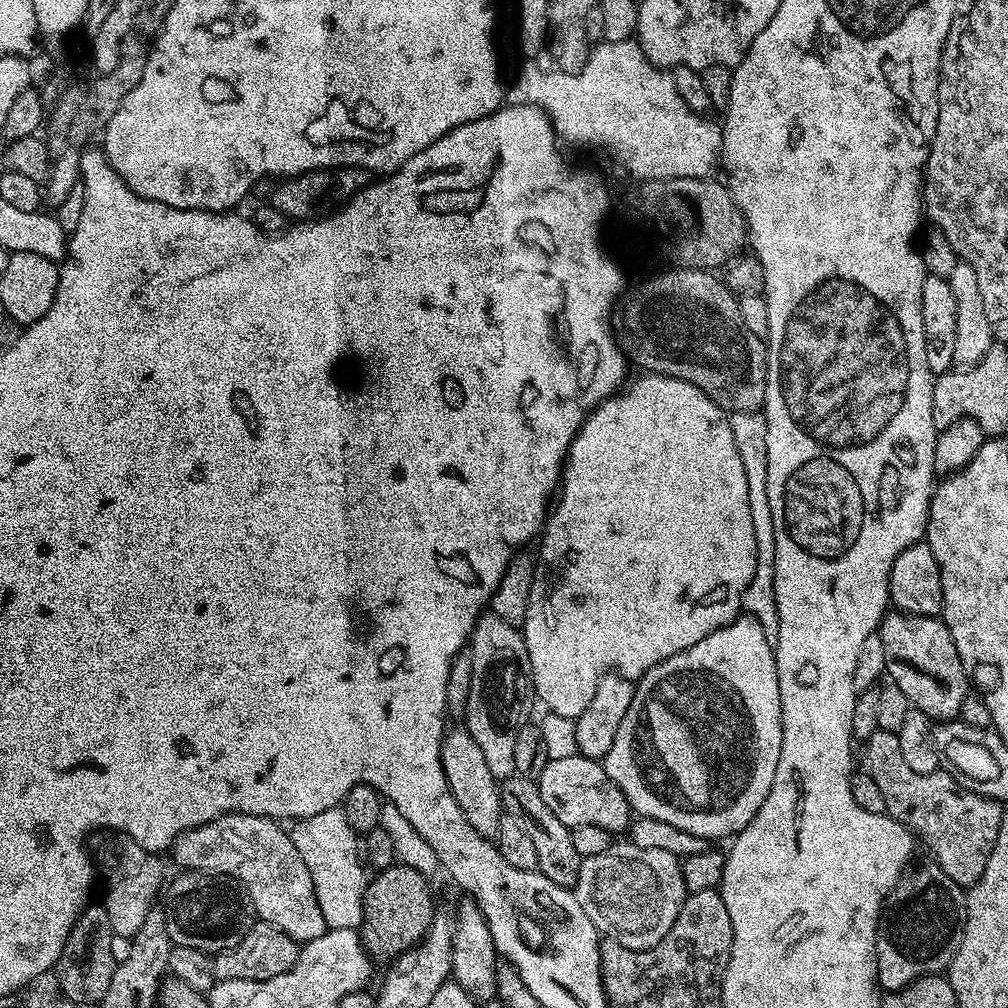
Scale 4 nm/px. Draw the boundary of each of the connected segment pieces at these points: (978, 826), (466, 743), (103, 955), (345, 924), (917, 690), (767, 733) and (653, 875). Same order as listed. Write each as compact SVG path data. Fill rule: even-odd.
M877 728L868 740L863 741L862 748L864 760L868 763L867 774L874 778L878 791L882 793L882 799L886 801L887 815L902 822L902 826L909 828L912 835L919 838L923 845L925 842L932 851L931 859L939 864L942 870L946 870L946 874L950 874L950 878L954 878L954 882L961 888L967 890L976 884L986 870L986 862L990 858L990 852L994 850L994 842L998 842L998 830L1002 826L1005 805L1001 801L991 800L966 790L947 770L937 770L930 774L917 774L910 770L906 758L902 758L899 735L890 730Z
M449 727L444 734L442 750L442 770L446 774L446 782L454 794L454 802L466 814L466 822L478 830L478 834L494 838L500 829L500 818L502 809L500 807L500 784L490 774L490 766L486 766L486 757L478 747L478 742L468 732L467 727Z
M92 902L81 912L79 918L74 922L74 926L70 930L70 934L66 938L66 946L62 946L62 954L58 958L54 969L54 977L60 983L63 999L72 1001L73 1005L92 1004L99 1005L101 998L106 994L106 990L110 990L110 978L114 978L114 970L116 969L116 959L110 950L110 942L112 941L112 927L110 926L110 914L106 914L103 903Z
M343 807L322 810L322 814L310 814L310 818L295 821L290 835L298 854L302 854L302 862L306 862L306 870L310 870L316 901L329 928L359 929L364 922L364 895L370 876L364 873L362 844L358 834L346 822Z
M899 610L889 611L880 620L878 634L882 638L882 651L886 653L884 667L887 679L906 694L909 705L920 712L925 712L933 722L955 720L960 715L960 707L970 694L970 677L964 671L964 663L954 646L954 638L940 616L919 616Z
M741 614L726 626L714 630L714 634L706 634L702 642L694 642L690 650L682 650L674 654L674 658L666 658L666 662L654 666L646 675L640 677L636 684L634 702L630 702L630 710L626 710L622 726L618 726L614 746L610 746L602 763L606 774L610 774L622 794L626 794L626 802L636 816L658 818L658 822L670 822L670 826L678 826L678 830L686 830L686 834L694 834L703 840L715 842L723 836L735 837L737 832L741 832L750 823L754 814L758 814L762 802L766 802L766 794L770 794L770 786L774 786L774 770L778 770L778 758L781 754L782 710L774 645L766 642L766 634L762 634L762 626L758 626L754 616Z
M614 842L602 854L581 859L574 885L576 901L578 906L582 906L586 918L594 922L597 932L617 940L630 950L646 950L658 946L658 942L666 938L666 930L674 926L674 918L678 918L678 910L682 910L686 895L682 860L681 857L670 854L670 850L642 850L642 846L634 846L631 842L623 843Z

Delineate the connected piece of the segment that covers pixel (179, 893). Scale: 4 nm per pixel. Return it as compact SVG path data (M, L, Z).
M184 870L179 874L181 876L176 876L173 880L171 877L162 896L166 930L172 943L178 946L194 946L194 950L209 954L238 946L238 942L242 942L254 923L252 900L247 892L235 880L223 874L195 870Z

